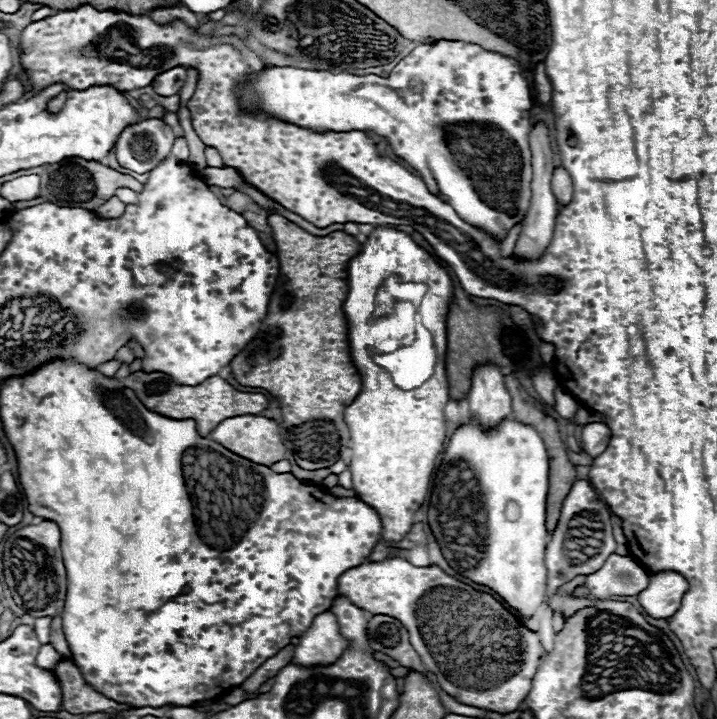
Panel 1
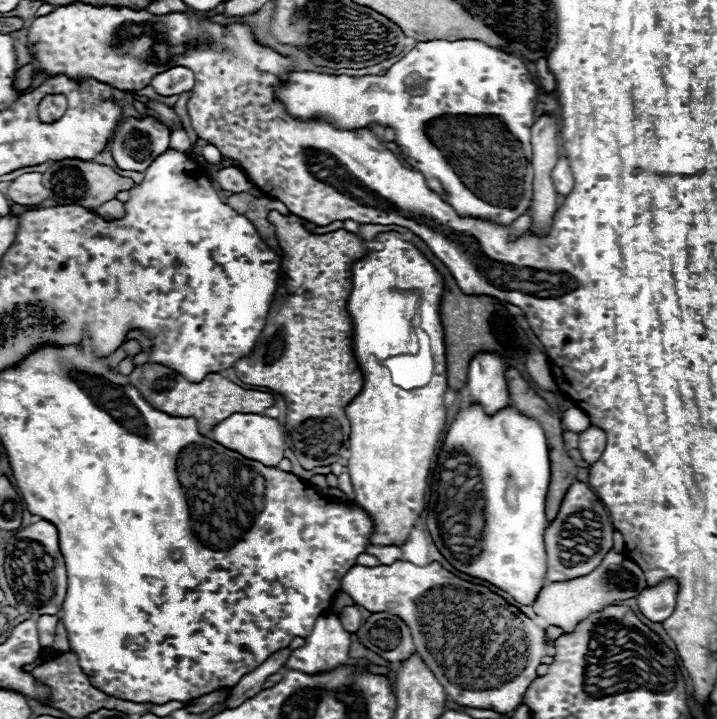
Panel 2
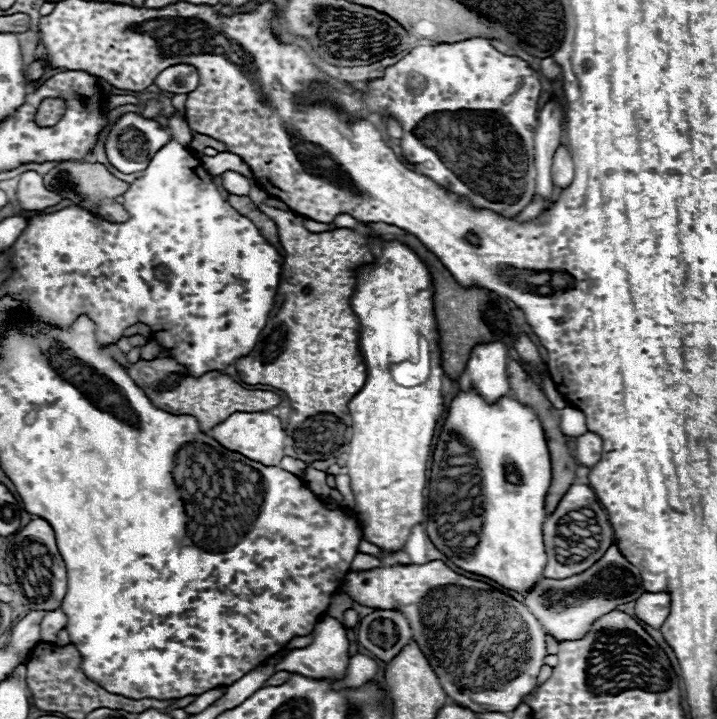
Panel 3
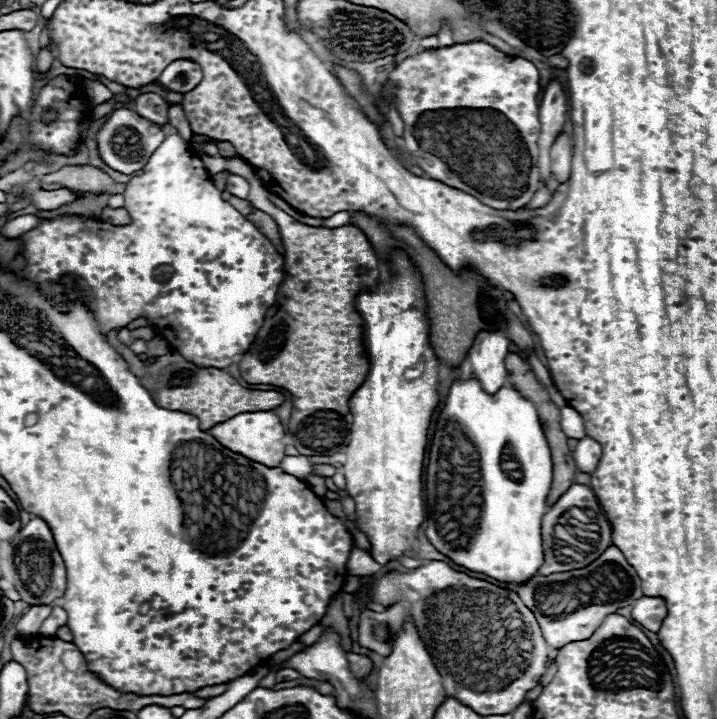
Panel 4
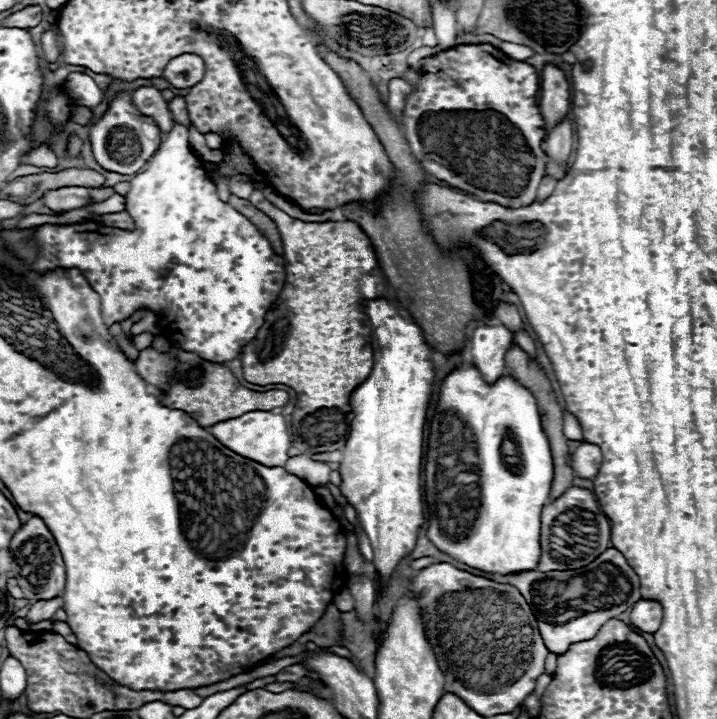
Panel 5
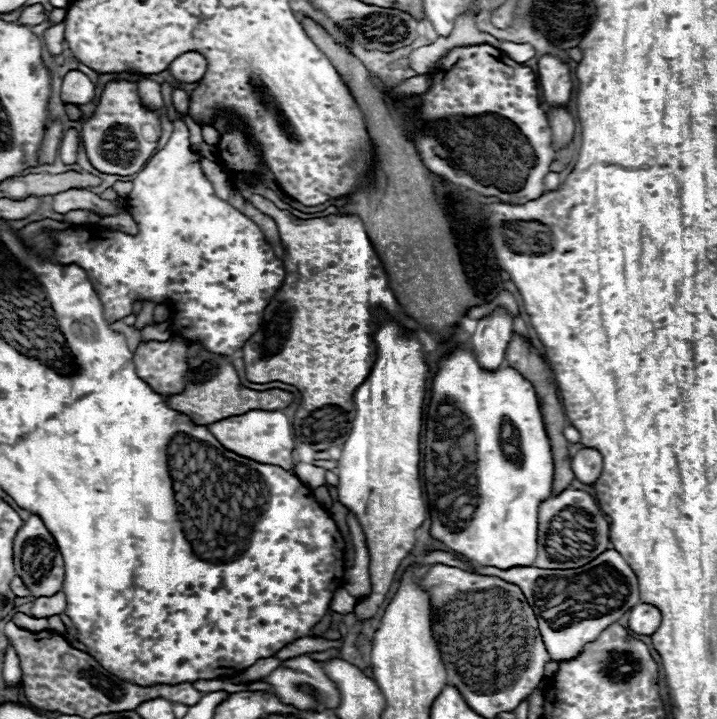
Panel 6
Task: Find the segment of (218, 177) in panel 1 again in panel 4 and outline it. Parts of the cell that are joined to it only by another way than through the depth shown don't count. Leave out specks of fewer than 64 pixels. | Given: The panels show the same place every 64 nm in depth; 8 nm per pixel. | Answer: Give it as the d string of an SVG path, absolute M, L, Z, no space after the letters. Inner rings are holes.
M228 174L228 180L226 180L226 190L230 194L236 194L238 198L246 198L248 196L248 182L246 178L238 176L238 174Z

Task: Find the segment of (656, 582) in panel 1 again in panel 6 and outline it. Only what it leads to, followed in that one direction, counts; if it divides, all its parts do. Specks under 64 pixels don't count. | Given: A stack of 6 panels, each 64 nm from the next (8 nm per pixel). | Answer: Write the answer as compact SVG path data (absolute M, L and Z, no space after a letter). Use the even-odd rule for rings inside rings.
M640 602L640 604L632 606L628 628L634 630L636 634L650 636L650 634L654 634L658 630L660 620L662 620L662 614L660 614L660 610L656 606Z

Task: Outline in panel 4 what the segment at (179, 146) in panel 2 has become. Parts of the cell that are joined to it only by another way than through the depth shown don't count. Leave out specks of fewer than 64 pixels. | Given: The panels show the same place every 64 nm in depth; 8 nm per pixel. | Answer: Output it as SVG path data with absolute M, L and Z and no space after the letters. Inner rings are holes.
M172 104L170 110L168 110L168 122L172 128L176 128L176 132L190 142L192 138L192 130L190 130L190 124L186 120L186 114L184 114L184 108L180 104Z

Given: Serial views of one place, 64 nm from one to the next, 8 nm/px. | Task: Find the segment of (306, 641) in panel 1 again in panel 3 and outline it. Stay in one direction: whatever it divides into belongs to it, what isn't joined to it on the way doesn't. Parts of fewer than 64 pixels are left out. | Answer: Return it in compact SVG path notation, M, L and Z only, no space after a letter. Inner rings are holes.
M324 616L320 618L320 622L316 622L314 626L314 638L312 638L312 644L306 646L306 648L298 648L298 650L292 650L278 666L276 670L288 670L288 672L296 672L296 674L304 674L308 678L344 678L346 674L346 668L348 668L348 662L350 662L350 656L348 656L348 636L346 636L346 630L344 626L336 620L336 618L330 618L330 616Z

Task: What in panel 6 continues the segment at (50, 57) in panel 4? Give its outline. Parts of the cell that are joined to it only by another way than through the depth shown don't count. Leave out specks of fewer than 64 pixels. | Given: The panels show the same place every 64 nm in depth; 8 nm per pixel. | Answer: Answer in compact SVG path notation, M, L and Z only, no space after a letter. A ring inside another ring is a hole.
M64 22L60 24L54 24L50 26L46 32L44 32L44 42L46 42L46 48L52 56L58 56L62 52L62 42L64 42Z

